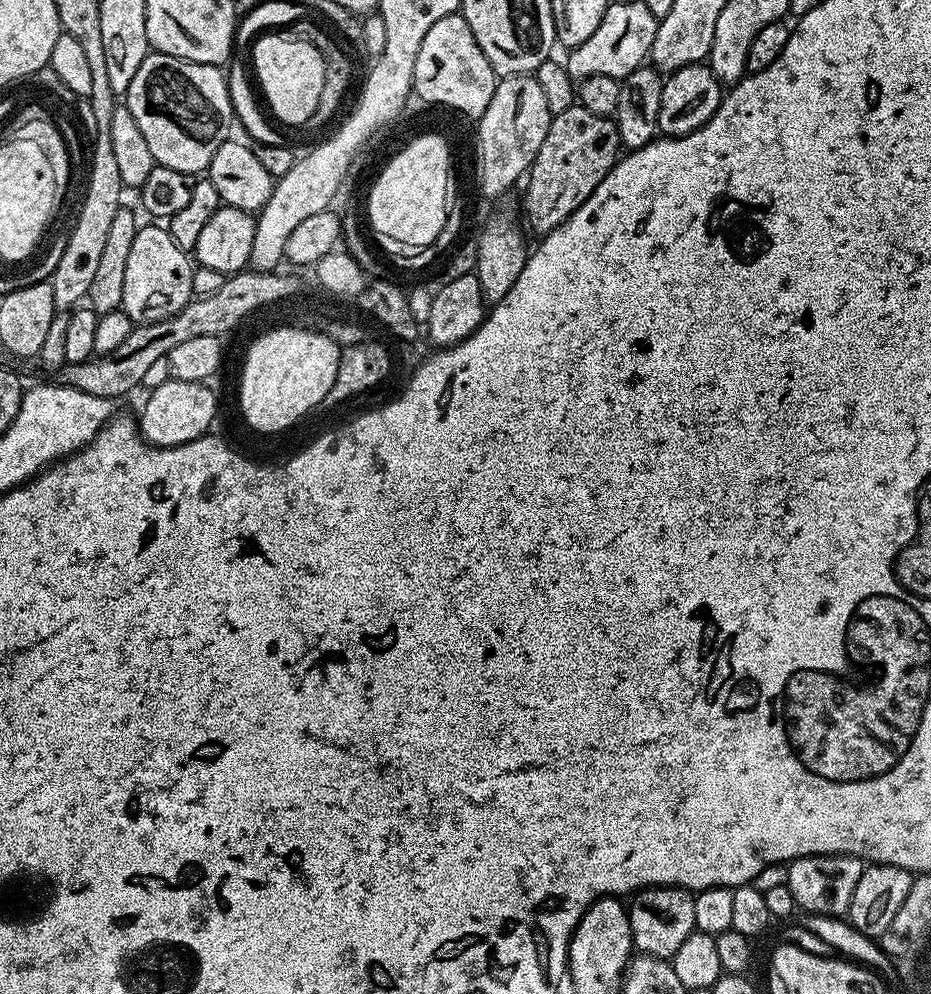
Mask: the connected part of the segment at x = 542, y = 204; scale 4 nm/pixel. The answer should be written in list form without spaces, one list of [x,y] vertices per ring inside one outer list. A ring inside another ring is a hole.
[[[579,106],[555,113],[546,138],[526,173],[528,185],[524,188],[523,223],[527,231],[531,235],[533,232],[536,238],[543,238],[566,222],[566,218],[570,218],[570,214],[598,190],[598,182],[602,182],[616,165],[621,152],[615,119],[590,114],[590,110]]]

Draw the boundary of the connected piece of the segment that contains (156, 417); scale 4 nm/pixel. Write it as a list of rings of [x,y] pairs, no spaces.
[[[169,379],[147,393],[148,401],[138,415],[138,431],[155,448],[173,448],[205,435],[216,420],[216,396],[207,383]]]

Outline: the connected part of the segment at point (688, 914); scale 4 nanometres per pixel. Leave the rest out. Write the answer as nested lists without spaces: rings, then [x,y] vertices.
[[[646,888],[643,892],[635,893],[631,900],[627,905],[627,910],[630,918],[633,949],[641,956],[653,956],[659,960],[671,961],[672,956],[678,954],[682,942],[686,942],[686,938],[690,938],[690,934],[696,931],[694,922],[695,895],[686,888]]]

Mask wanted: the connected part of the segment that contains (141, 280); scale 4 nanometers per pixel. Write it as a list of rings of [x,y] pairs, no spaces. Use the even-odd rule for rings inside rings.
[[[152,222],[149,228],[137,227],[134,243],[126,261],[126,275],[122,285],[122,310],[133,325],[162,322],[178,314],[194,297],[192,295],[193,261],[174,242],[167,227]]]

